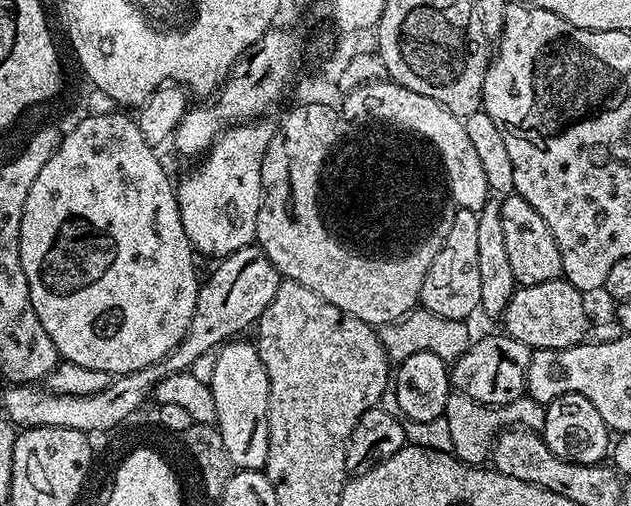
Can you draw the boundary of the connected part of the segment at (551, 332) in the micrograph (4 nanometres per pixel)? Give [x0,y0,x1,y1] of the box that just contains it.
[501,278,587,351]

